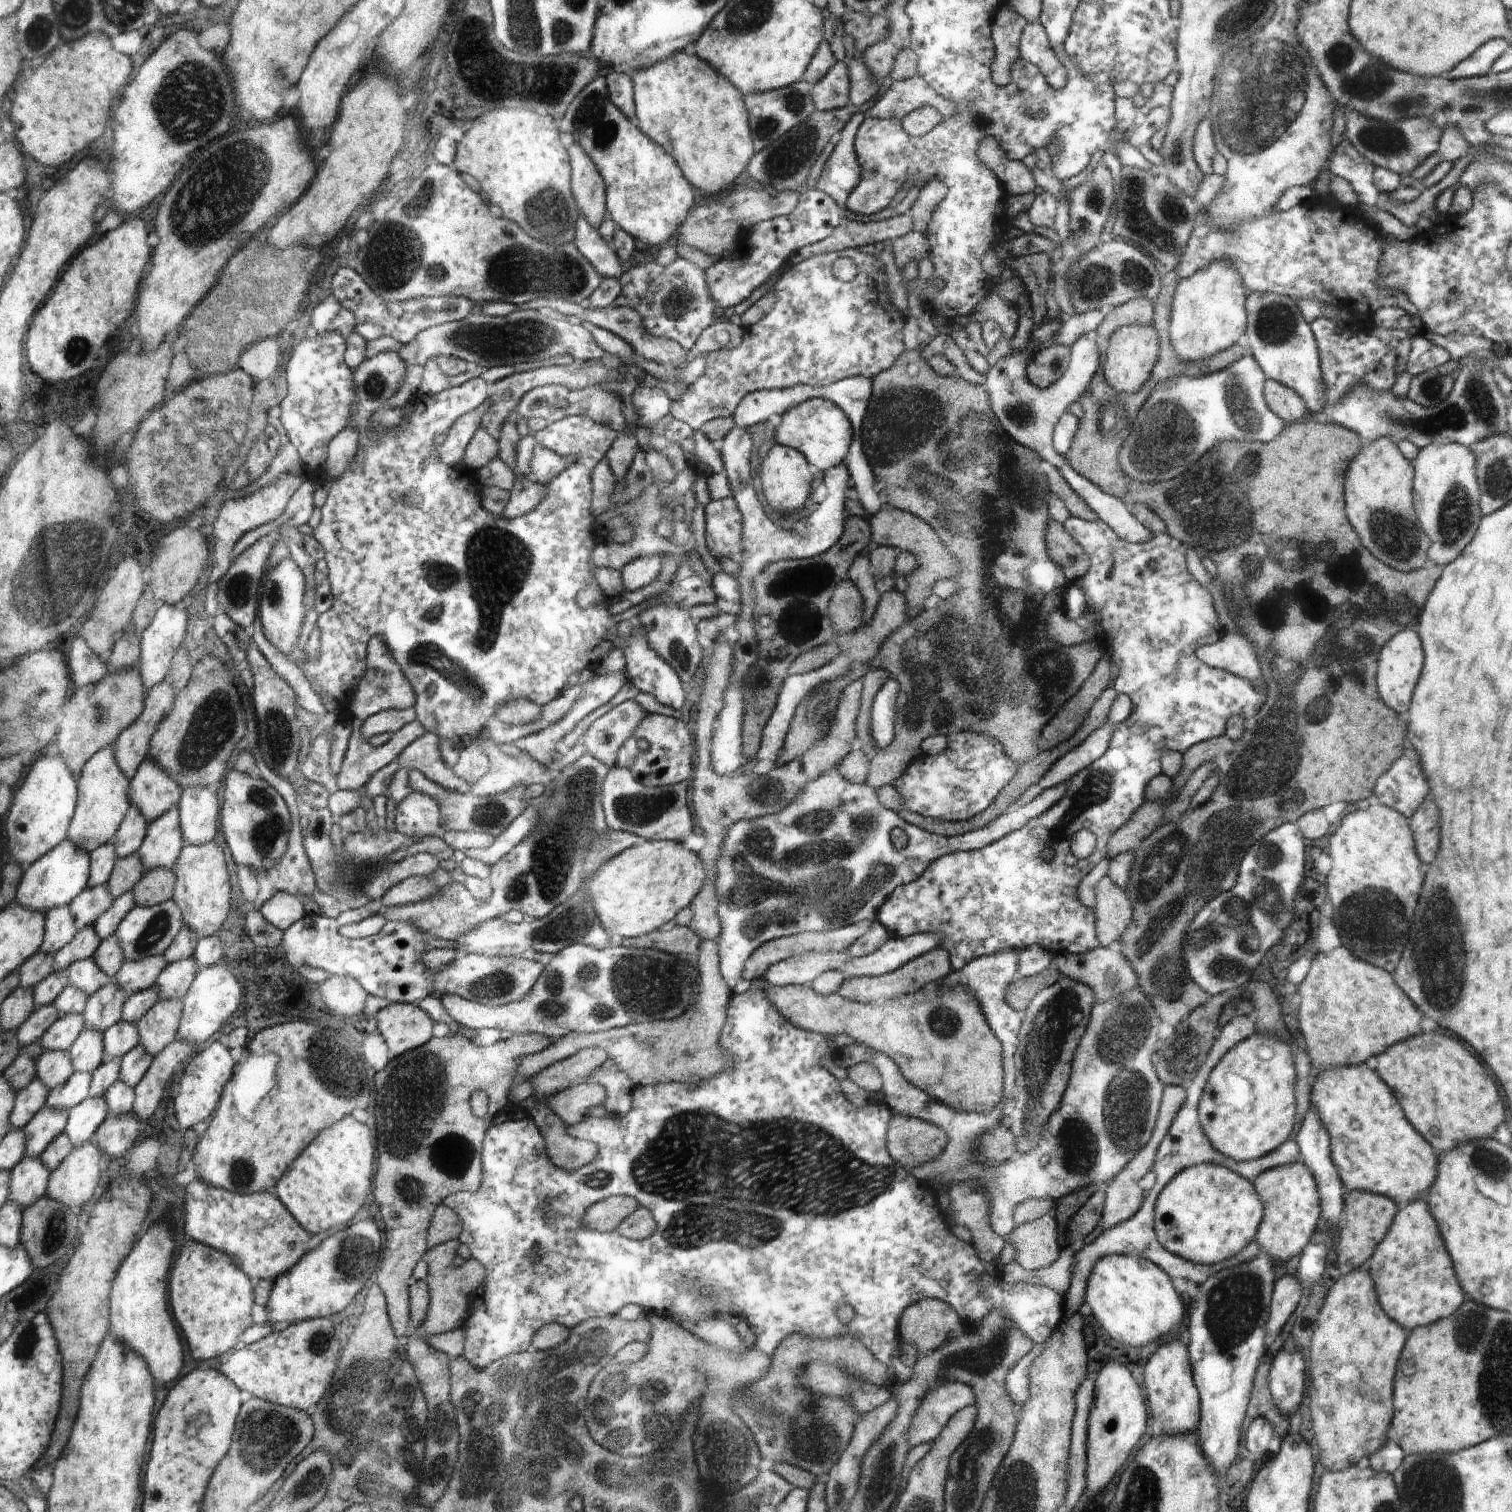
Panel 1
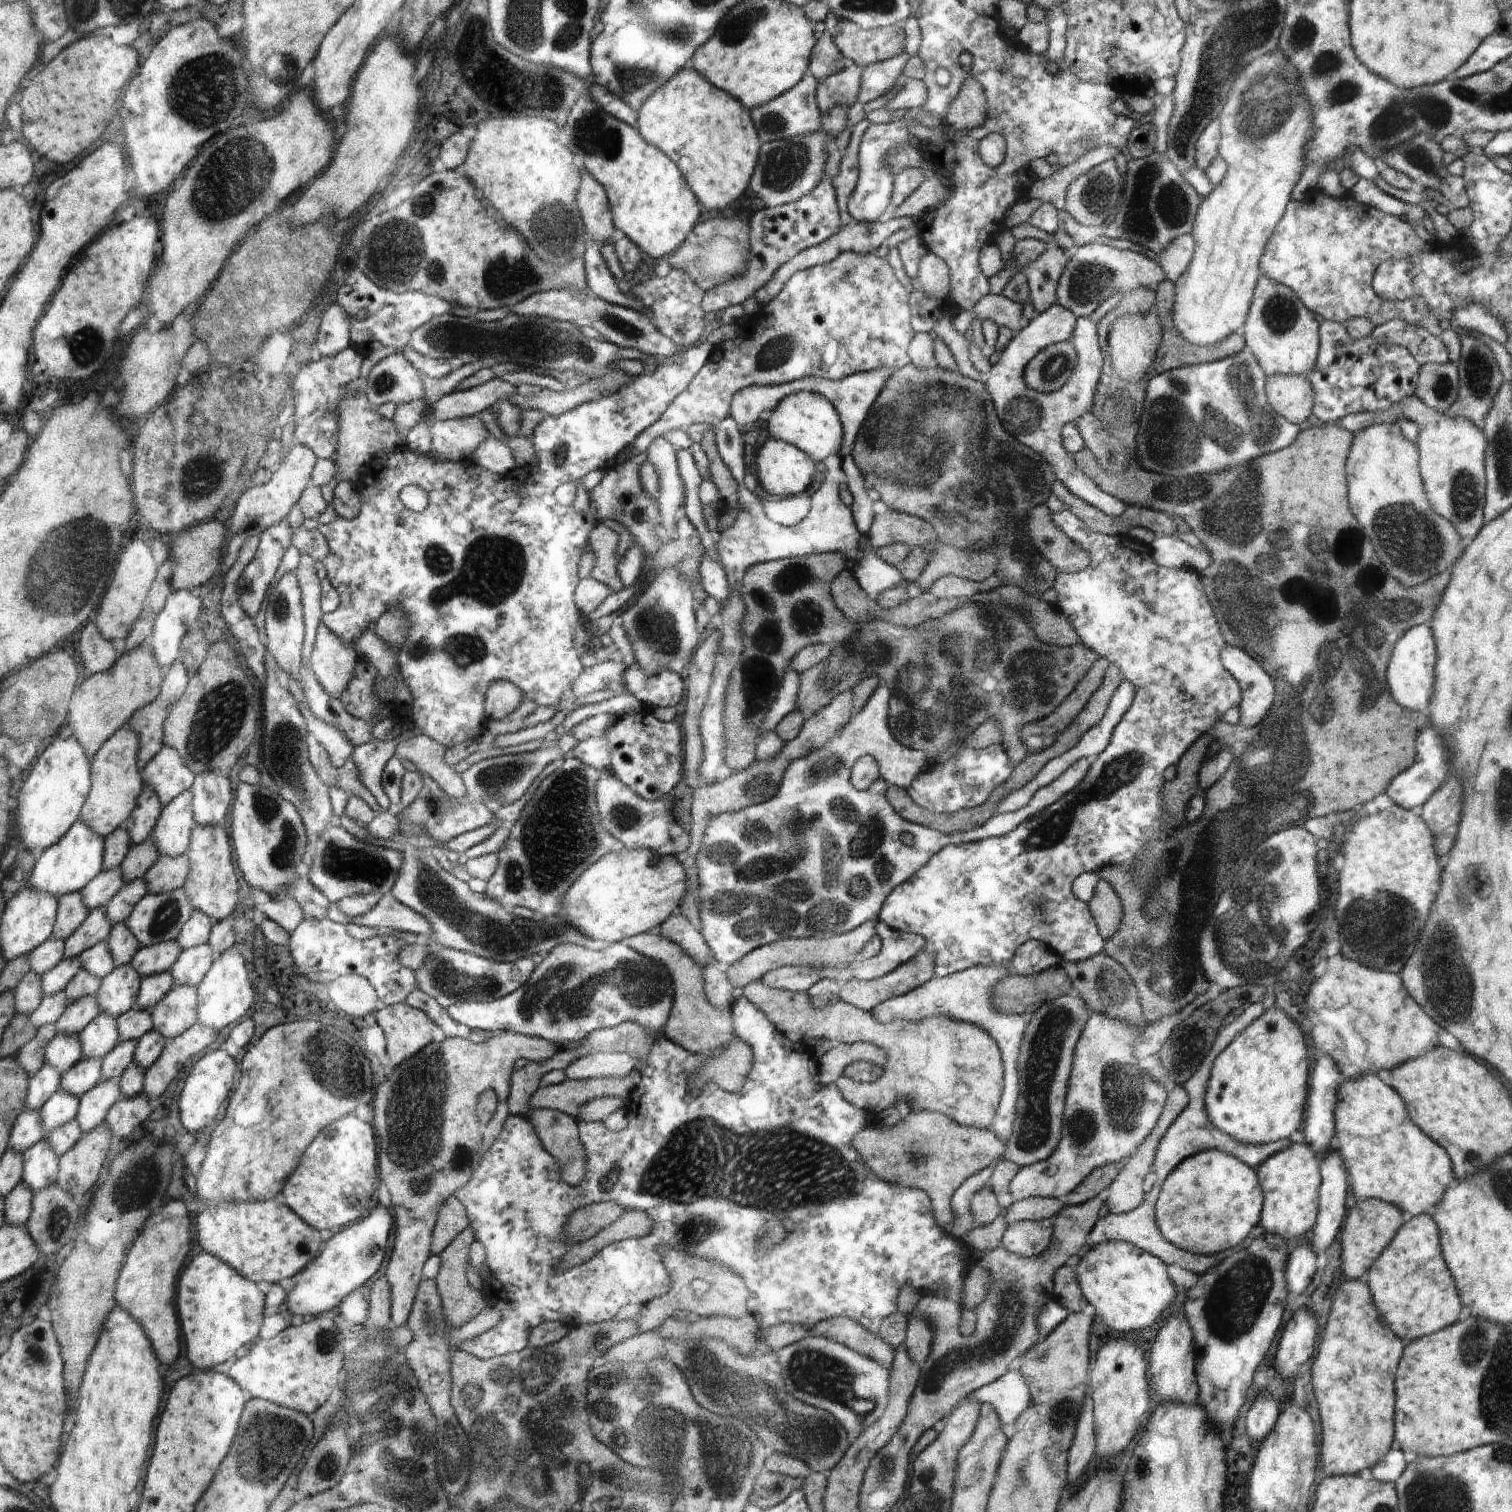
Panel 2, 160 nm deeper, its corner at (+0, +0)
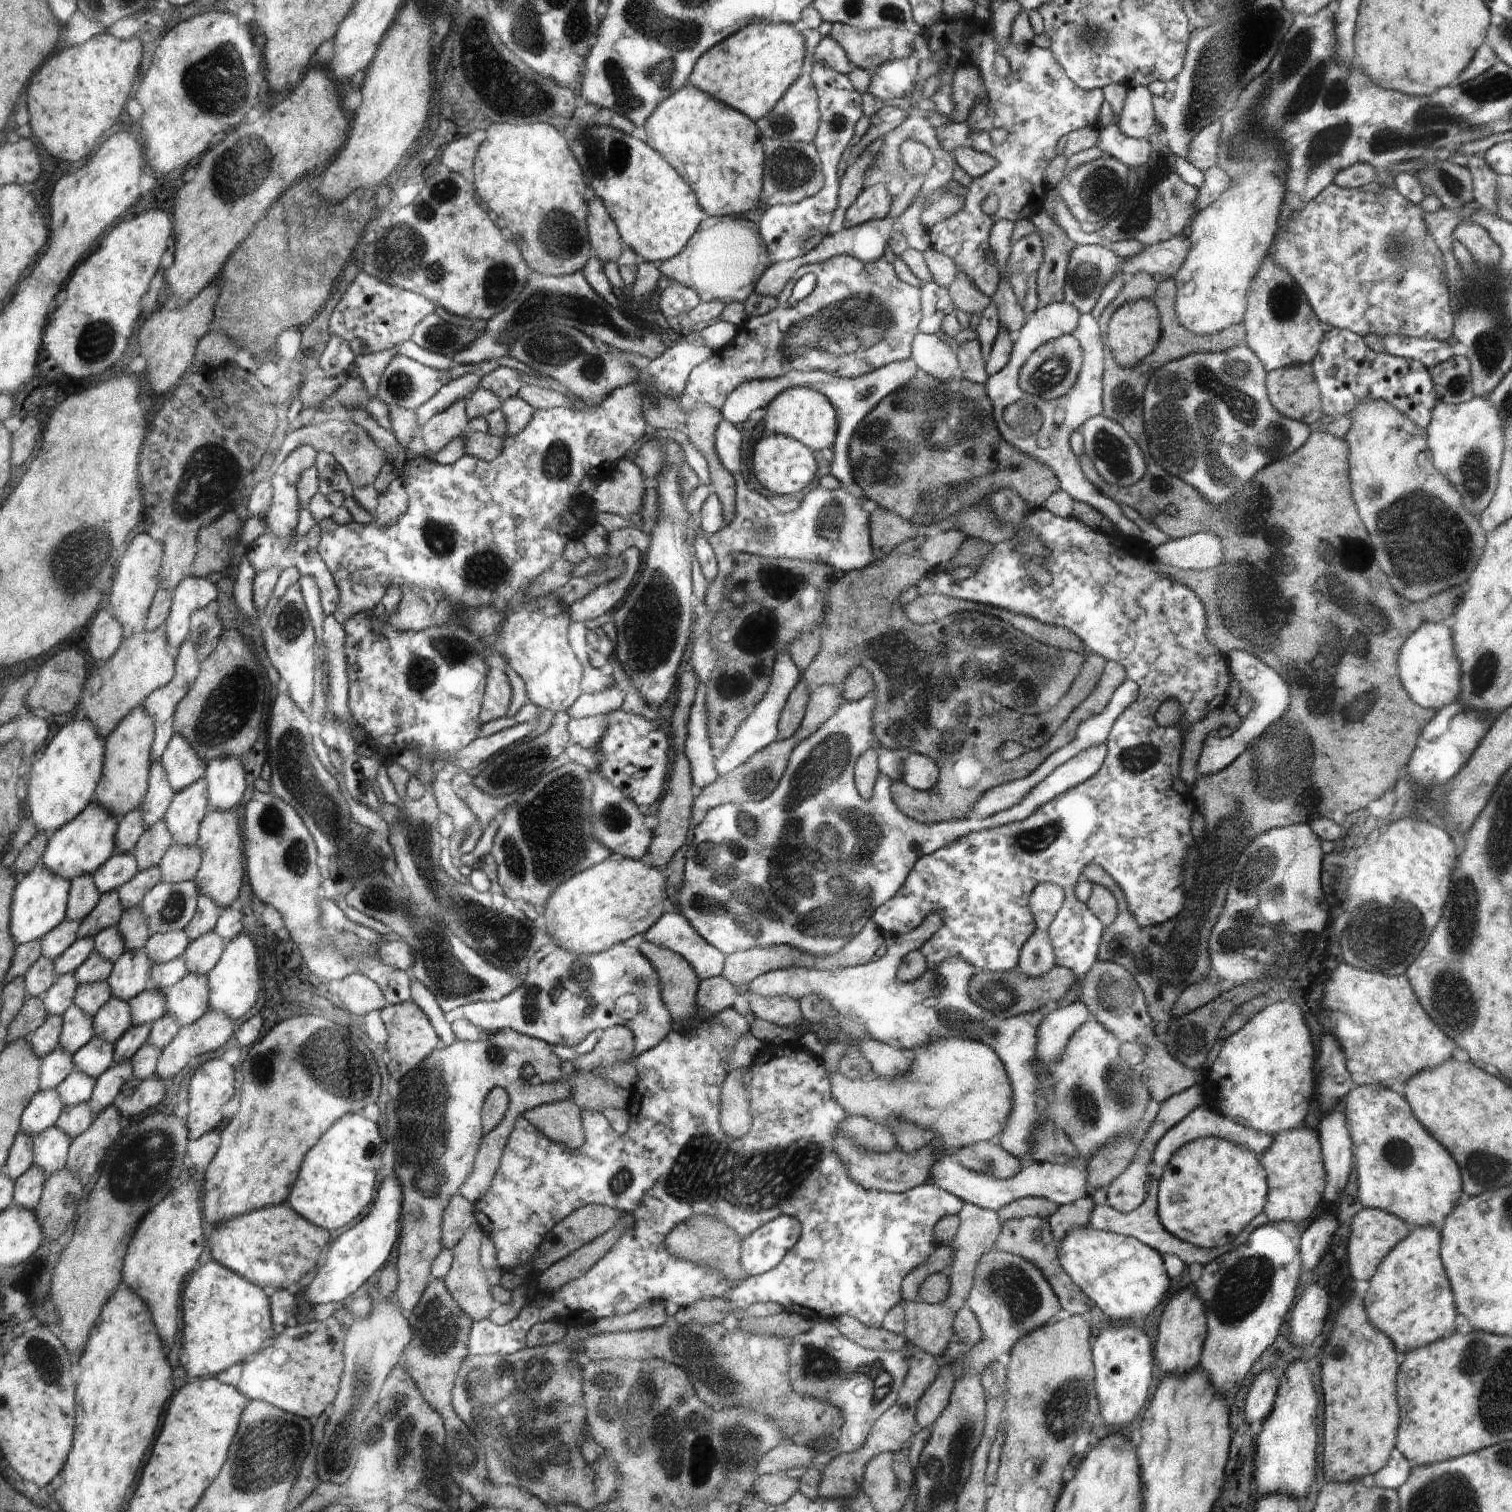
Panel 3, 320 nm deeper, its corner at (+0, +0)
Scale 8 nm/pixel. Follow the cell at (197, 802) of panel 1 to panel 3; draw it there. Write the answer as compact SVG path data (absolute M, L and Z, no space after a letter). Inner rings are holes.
M224 755L207 762L205 778L210 809L239 807L246 790L246 772L238 755Z

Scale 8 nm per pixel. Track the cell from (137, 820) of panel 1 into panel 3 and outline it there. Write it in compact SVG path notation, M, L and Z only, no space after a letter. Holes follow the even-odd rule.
M161 760L152 761L147 791L140 806L145 828L156 824L165 816L175 794L176 792L170 786L167 772L164 770Z

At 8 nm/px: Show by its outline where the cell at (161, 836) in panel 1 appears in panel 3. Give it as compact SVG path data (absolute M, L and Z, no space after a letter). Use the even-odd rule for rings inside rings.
M206 779L193 782L179 790L162 818L176 843L194 844L199 830L210 810Z

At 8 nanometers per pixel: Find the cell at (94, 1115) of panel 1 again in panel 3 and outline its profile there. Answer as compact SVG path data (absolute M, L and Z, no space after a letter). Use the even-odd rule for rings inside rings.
M130 1061L113 1063L108 1070L95 1078L89 1103L95 1114L113 1104L125 1082L132 1080L133 1068Z

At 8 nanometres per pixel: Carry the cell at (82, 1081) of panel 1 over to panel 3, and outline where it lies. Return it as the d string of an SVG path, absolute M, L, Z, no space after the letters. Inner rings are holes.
M92 1037L75 1054L75 1061L78 1069L82 1069L86 1074L96 1078L115 1062L115 1043L108 1042L100 1037Z

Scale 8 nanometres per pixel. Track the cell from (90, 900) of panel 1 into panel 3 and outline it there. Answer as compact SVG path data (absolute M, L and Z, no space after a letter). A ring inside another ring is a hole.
M116 852L102 866L99 866L92 876L97 889L102 894L109 890L117 890L138 871L139 868L132 853Z

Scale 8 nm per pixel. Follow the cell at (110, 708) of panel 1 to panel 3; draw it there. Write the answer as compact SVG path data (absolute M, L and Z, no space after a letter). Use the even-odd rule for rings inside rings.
M160 625L122 638L120 648L108 660L91 668L95 674L86 681L82 708L86 709L86 718L97 726L102 737L106 738L130 712L143 706L150 693L173 680L176 676L175 654L167 637L167 628Z

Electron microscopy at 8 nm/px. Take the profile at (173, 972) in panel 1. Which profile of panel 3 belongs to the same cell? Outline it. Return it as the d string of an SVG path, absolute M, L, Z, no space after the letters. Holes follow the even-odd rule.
M210 931L191 941L182 957L188 964L189 972L207 974L216 966L221 957L226 940L216 931Z

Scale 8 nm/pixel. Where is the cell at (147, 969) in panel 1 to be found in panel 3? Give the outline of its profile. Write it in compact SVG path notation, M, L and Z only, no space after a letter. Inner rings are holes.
M185 929L165 933L154 933L142 949L155 963L165 963L182 956L192 940Z

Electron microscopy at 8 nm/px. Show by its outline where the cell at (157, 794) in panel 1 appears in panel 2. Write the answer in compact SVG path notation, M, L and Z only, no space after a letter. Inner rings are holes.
M168 745L141 772L144 783L148 782L163 806L190 789L195 779L179 752Z

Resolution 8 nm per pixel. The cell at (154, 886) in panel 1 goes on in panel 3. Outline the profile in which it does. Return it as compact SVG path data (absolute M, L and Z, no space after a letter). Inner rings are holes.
M174 843L161 858L158 866L161 882L177 883L192 881L202 865L202 850L197 843L185 845Z

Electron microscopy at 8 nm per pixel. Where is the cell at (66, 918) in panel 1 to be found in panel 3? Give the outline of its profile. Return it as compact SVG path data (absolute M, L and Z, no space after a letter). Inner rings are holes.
M88 873L73 880L72 896L69 902L70 920L82 920L98 904L101 892L95 885L92 874Z

